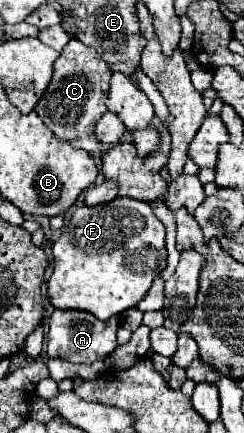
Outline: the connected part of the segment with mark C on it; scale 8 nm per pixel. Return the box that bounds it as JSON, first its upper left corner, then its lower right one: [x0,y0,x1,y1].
[35,40,111,156]

